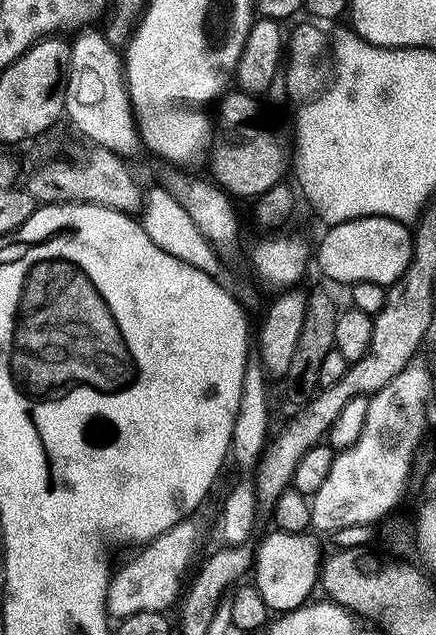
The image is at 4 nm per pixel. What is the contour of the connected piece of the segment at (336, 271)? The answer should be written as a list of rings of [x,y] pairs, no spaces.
[[[367,215],[361,219],[347,219],[344,223],[333,223],[314,247],[314,263],[328,279],[336,283],[376,283],[389,288],[412,260],[413,232],[405,224],[385,215]]]

